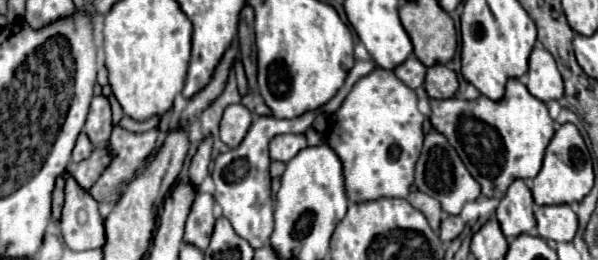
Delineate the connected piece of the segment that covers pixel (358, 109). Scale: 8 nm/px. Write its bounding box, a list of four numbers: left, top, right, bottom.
[326,68,424,202]

